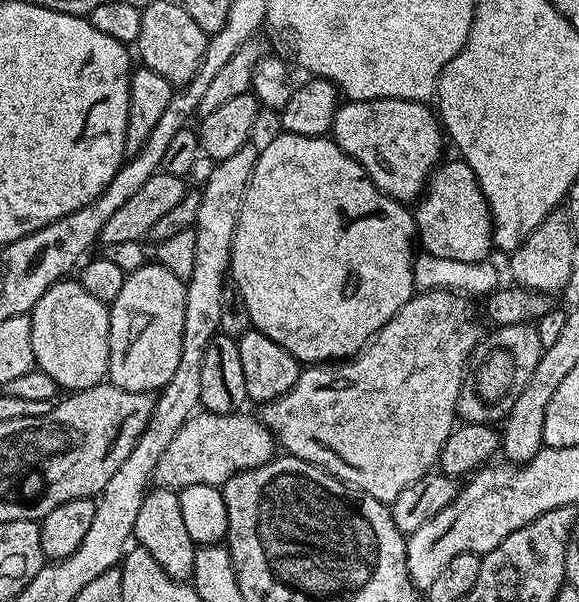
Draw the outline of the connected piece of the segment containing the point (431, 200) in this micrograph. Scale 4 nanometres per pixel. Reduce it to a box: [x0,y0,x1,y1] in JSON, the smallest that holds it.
[413,160,493,262]

